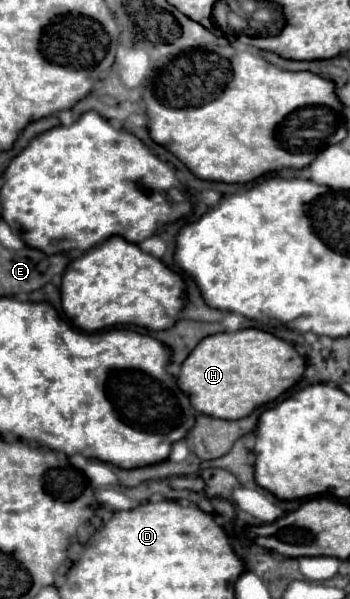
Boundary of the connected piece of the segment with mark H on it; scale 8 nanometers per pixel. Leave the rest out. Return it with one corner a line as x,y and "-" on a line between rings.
246,328
240,332
222,332
204,338
184,360
178,384
190,396
192,406
202,414
238,420
250,416
258,406
276,400
280,394
298,384
304,370
306,360
290,342
258,328

